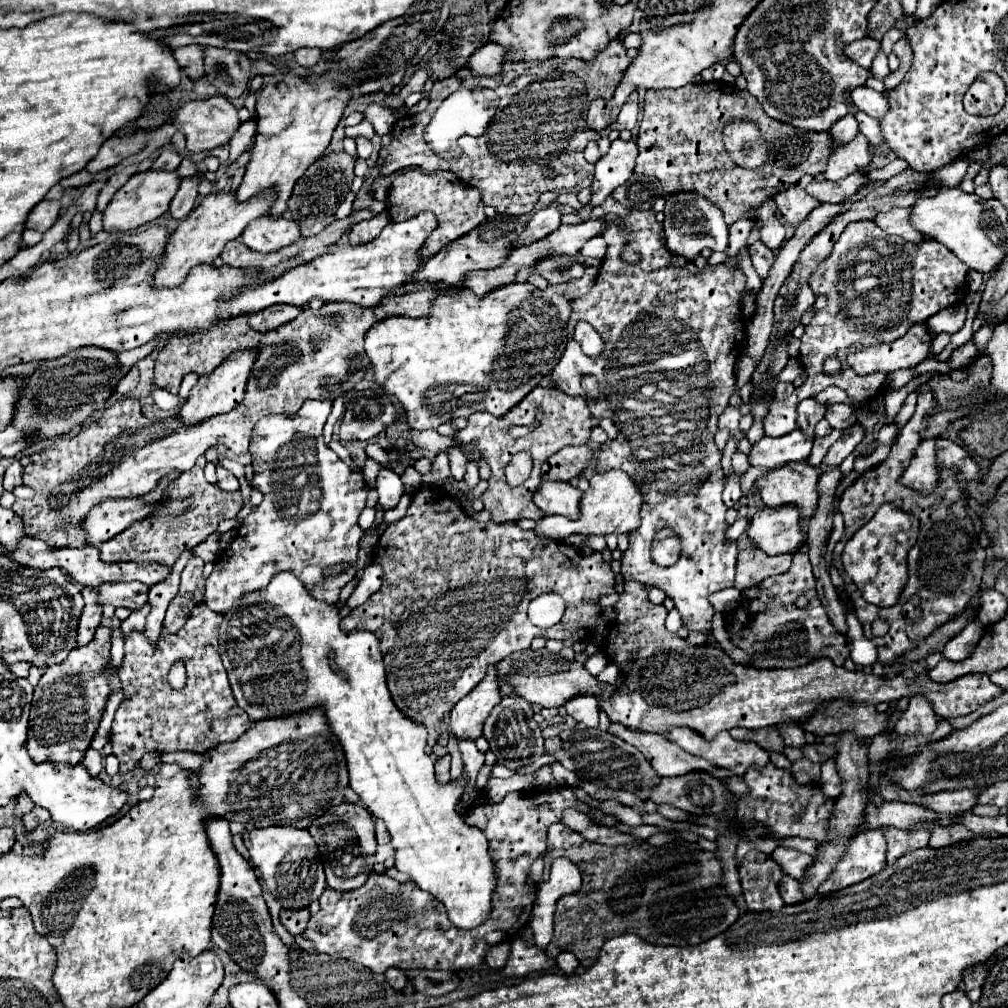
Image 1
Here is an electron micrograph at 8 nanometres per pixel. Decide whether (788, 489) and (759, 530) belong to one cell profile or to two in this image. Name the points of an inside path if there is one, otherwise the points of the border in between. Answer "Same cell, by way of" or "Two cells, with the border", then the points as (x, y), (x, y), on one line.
Two cells, with the border (765, 506), (777, 509), (778, 506), (796, 505), (800, 509), (800, 514), (803, 520), (803, 531), (806, 532)

